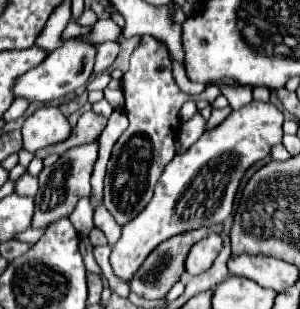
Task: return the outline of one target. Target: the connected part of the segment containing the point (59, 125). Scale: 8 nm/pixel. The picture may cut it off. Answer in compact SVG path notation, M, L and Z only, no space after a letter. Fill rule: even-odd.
M42 106L22 126L24 150L36 152L38 148L62 142L70 136L70 124L56 106Z

